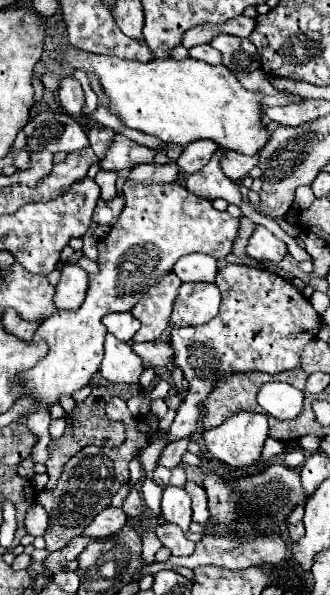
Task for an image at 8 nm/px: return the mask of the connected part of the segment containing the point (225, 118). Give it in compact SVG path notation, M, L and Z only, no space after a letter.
M68 47L62 57L62 69L68 75L74 69L96 73L110 99L108 109L126 127L154 135L164 143L188 145L198 139L210 139L218 149L244 155L256 155L268 143L268 129L262 125L264 95L244 89L224 65L208 65L198 59L176 61L172 57L140 63Z

